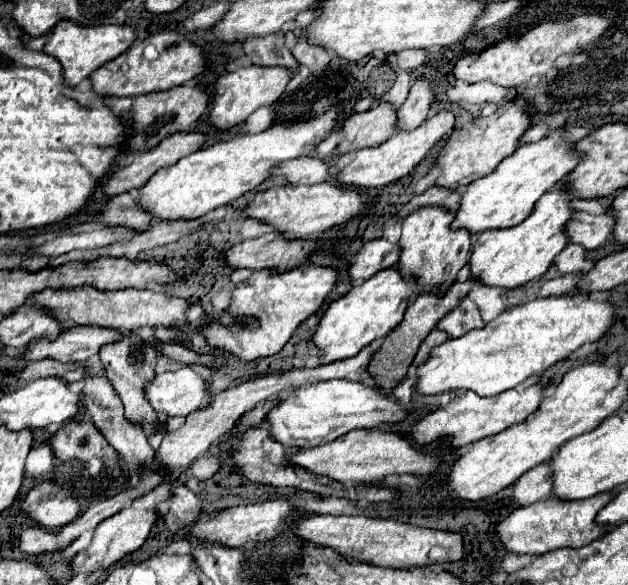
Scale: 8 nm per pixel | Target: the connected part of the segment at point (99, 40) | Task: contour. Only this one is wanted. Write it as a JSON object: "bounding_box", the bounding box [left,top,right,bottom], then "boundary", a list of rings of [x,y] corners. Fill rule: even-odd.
{"bounding_box":[44,20,136,86],"boundary":[[[62,20],[52,30],[44,52],[54,56],[64,68],[64,80],[68,86],[78,86],[84,78],[88,78],[96,68],[114,60],[124,50],[128,50],[136,40],[136,32],[132,26],[118,26],[118,24],[100,24],[100,26],[80,26],[72,20]]]}

